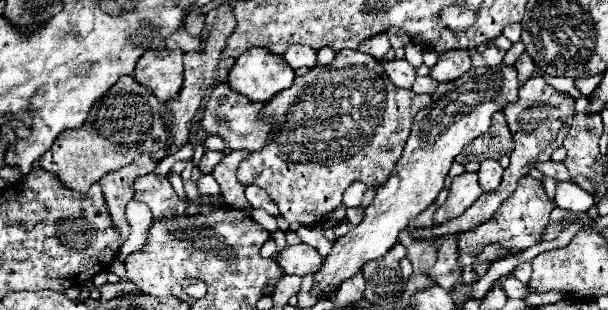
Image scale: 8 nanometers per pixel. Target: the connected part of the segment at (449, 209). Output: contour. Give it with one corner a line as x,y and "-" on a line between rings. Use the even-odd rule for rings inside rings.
462,173
458,177
452,179
450,185
450,193
444,205
438,207
438,211
434,213
434,223
444,223
448,219
458,217
464,209
468,209
480,195
484,193
484,189
478,183
478,173

